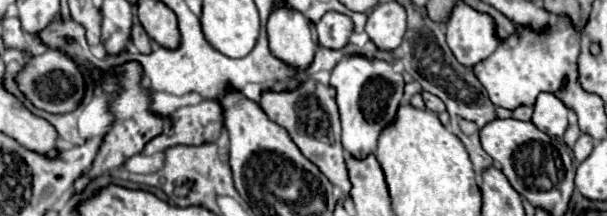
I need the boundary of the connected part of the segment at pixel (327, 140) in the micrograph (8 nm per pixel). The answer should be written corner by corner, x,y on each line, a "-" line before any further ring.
306,78
294,90
280,90
280,92
274,92
270,88
262,90
258,104
272,122
280,124
290,134
294,144
310,162
314,162
332,184
340,186
344,194
348,194
350,180
346,174
344,148
340,142
340,116
336,106
336,90
318,80

